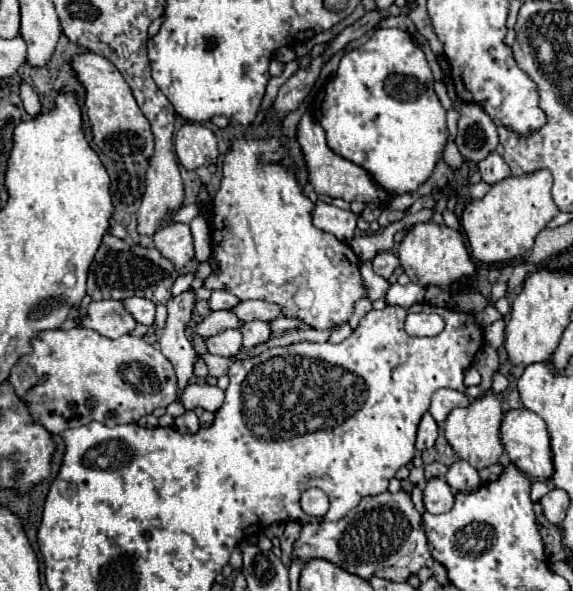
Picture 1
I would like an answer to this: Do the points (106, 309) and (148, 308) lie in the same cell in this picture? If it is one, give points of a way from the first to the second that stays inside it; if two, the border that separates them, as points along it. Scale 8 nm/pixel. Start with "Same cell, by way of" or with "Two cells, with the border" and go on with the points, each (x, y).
Two cells, with the border (124, 301), (124, 305), (127, 307), (128, 311), (133, 315), (133, 318), (136, 318), (136, 321), (138, 323)

